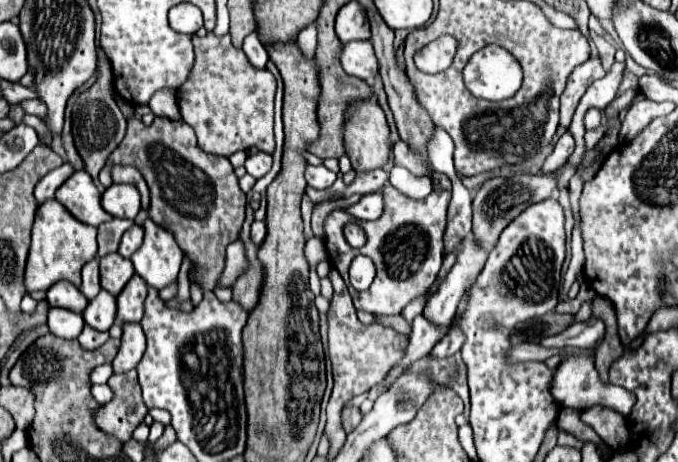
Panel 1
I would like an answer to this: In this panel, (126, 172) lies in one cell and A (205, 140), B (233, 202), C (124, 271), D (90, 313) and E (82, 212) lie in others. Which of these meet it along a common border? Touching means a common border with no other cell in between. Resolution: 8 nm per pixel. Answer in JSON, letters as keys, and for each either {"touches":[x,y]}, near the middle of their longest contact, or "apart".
{"A":"apart","B":{"touches":[141,175]},"C":"apart","D":"apart","E":"apart"}

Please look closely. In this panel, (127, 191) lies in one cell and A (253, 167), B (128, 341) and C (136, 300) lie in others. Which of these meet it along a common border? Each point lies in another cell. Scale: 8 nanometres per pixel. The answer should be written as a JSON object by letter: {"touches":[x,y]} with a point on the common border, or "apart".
{"A":"apart","B":"apart","C":"apart"}

